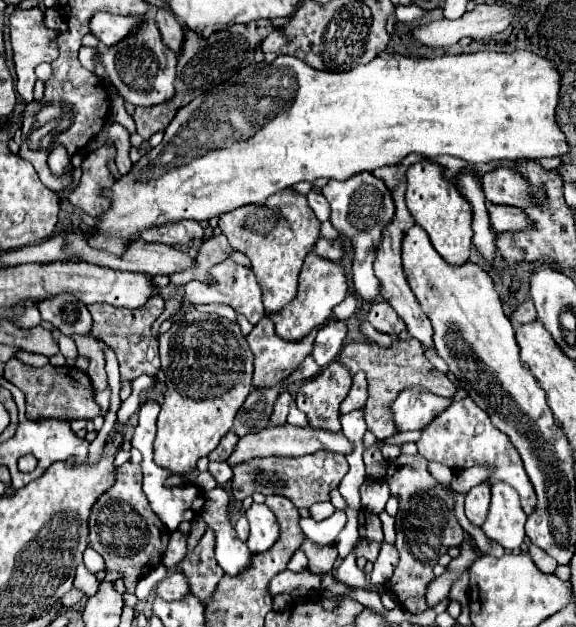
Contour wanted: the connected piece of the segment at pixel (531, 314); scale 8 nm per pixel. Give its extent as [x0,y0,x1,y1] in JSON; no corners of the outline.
[511,299,537,323]

